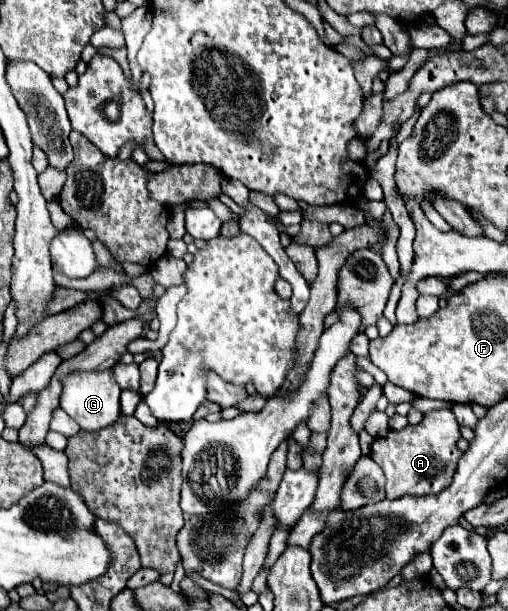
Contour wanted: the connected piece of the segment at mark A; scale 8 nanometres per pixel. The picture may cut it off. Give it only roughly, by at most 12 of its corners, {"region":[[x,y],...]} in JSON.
{"region":[[451,409],[375,439],[387,499],[449,487],[463,455]]}

